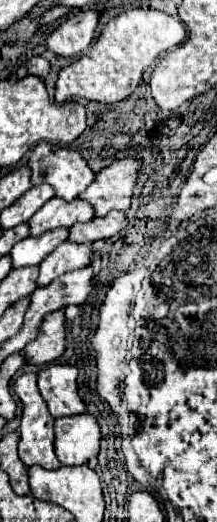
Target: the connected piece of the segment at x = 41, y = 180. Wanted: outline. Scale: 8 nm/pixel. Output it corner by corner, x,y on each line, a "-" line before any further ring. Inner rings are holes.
41,142
33,148
27,162
31,168
31,184
49,184
57,198
75,200
95,178
79,152
57,144

